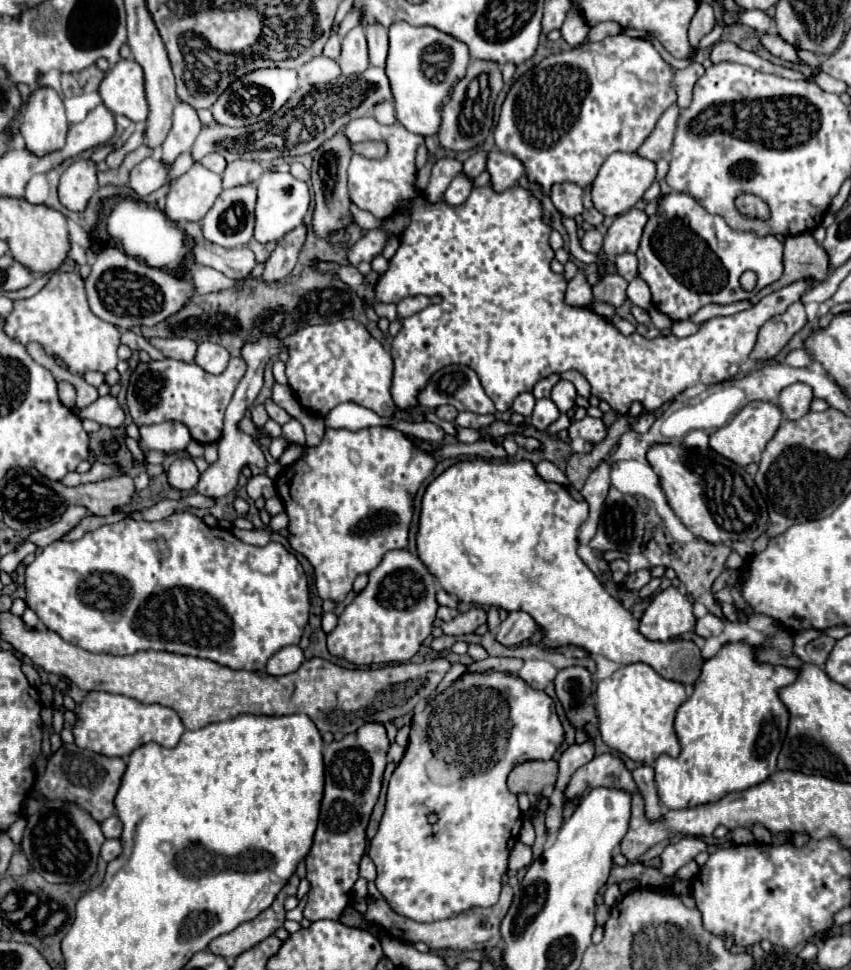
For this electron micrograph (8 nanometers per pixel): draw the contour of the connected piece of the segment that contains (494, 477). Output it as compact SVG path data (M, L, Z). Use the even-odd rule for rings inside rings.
M483 458L463 460L463 462L457 462L457 464L449 466L445 472L441 472L427 486L427 490L425 490L425 496L423 496L423 502L421 502L421 516L419 516L417 554L419 554L421 562L429 568L429 572L439 580L439 584L443 586L443 590L449 592L449 594L453 594L453 596L457 596L461 602L477 604L477 606L497 606L497 608L505 608L509 612L513 612L517 608L529 612L537 620L537 626L541 628L541 632L545 634L545 644L547 646L557 648L557 646L565 646L565 644L575 644L575 646L581 646L587 652L591 652L591 656L599 656L601 654L607 660L613 660L617 664L645 662L645 664L649 664L653 670L657 670L667 680L673 680L673 682L679 682L679 684L685 684L685 686L695 686L695 682L697 682L697 678L701 674L701 666L705 662L701 658L699 648L691 640L679 640L679 638L669 640L669 642L653 642L653 640L647 640L639 632L639 620L627 608L623 608L623 604L617 598L613 598L605 590L605 586L595 578L595 574L577 556L577 530L583 524L587 512L589 512L589 506L585 502L573 500L563 486L553 484L553 482L545 482L537 474L535 464L529 462L529 460L519 460L519 462L491 462L491 460L483 460Z

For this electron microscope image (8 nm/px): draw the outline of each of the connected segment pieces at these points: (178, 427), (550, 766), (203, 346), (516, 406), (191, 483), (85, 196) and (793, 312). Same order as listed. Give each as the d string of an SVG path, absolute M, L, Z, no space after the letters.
M161 422L151 426L141 426L141 450L161 450L167 454L177 454L191 442L189 428L181 422Z
M525 762L515 766L507 778L507 786L513 794L541 794L545 786L553 786L557 780L557 762Z
M201 342L197 346L195 364L201 366L203 370L207 370L211 374L221 374L227 368L227 362L229 362L229 352L225 348L221 348L219 344Z
M523 392L523 394L519 394L519 396L515 398L511 410L523 414L525 418L529 418L531 412L533 412L533 406L535 406L535 396L533 396L531 392Z
M177 458L169 470L169 484L181 492L191 492L199 482L199 470L191 458Z
M75 160L61 176L59 198L73 212L85 210L97 184L97 164L93 160Z
M801 302L791 304L783 314L769 318L761 326L757 344L749 358L753 358L753 360L773 358L779 350L783 350L783 346L791 340L791 336L797 334L805 326L805 322L807 322L807 314L805 314L805 308Z

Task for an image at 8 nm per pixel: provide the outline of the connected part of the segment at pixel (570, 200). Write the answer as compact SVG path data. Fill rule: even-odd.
M563 182L563 184L551 186L551 200L553 200L555 208L567 218L575 218L577 214L583 212L581 196L583 196L583 188L573 182Z

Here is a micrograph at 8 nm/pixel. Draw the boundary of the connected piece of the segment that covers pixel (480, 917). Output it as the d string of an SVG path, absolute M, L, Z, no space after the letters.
M505 884L499 902L497 902L495 906L491 906L491 908L471 908L471 910L461 912L461 914L455 916L455 918L447 918L447 920L439 920L439 922L431 922L431 924L421 924L421 922L415 922L415 920L409 920L409 918L397 914L397 912L391 910L391 906L381 898L381 900L375 900L375 902L369 904L365 918L367 918L369 922L381 924L381 926L387 928L389 932L393 932L393 936L397 936L401 942L409 942L409 944L425 942L429 948L435 948L435 950L441 950L441 948L475 950L475 948L483 948L485 942L493 940L493 938L499 938L499 924L501 924L501 920L505 918L507 910L509 910L509 906L511 906L511 900L513 900L513 888L511 888L509 884Z

